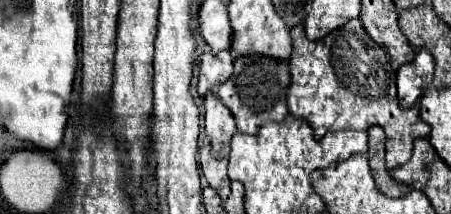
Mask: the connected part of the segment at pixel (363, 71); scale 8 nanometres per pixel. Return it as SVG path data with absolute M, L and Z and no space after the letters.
M349 19L343 27L331 31L319 41L307 39L305 29L299 23L291 29L291 37L291 87L287 91L289 113L305 119L311 125L315 139L323 139L329 131L365 131L371 125L379 125L387 135L387 165L391 169L403 165L411 157L413 139L427 137L431 127L419 117L417 105L409 109L399 105L395 69L391 67L389 55L367 35L361 19Z

